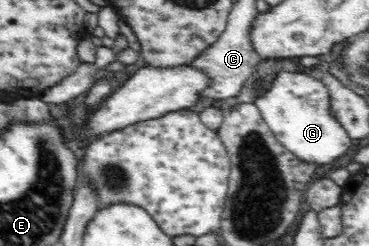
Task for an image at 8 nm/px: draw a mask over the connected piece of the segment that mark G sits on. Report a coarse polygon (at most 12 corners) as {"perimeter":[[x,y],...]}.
{"perimeter":[[281,71],[254,103],[301,162],[324,165],[353,139],[331,90]]}

